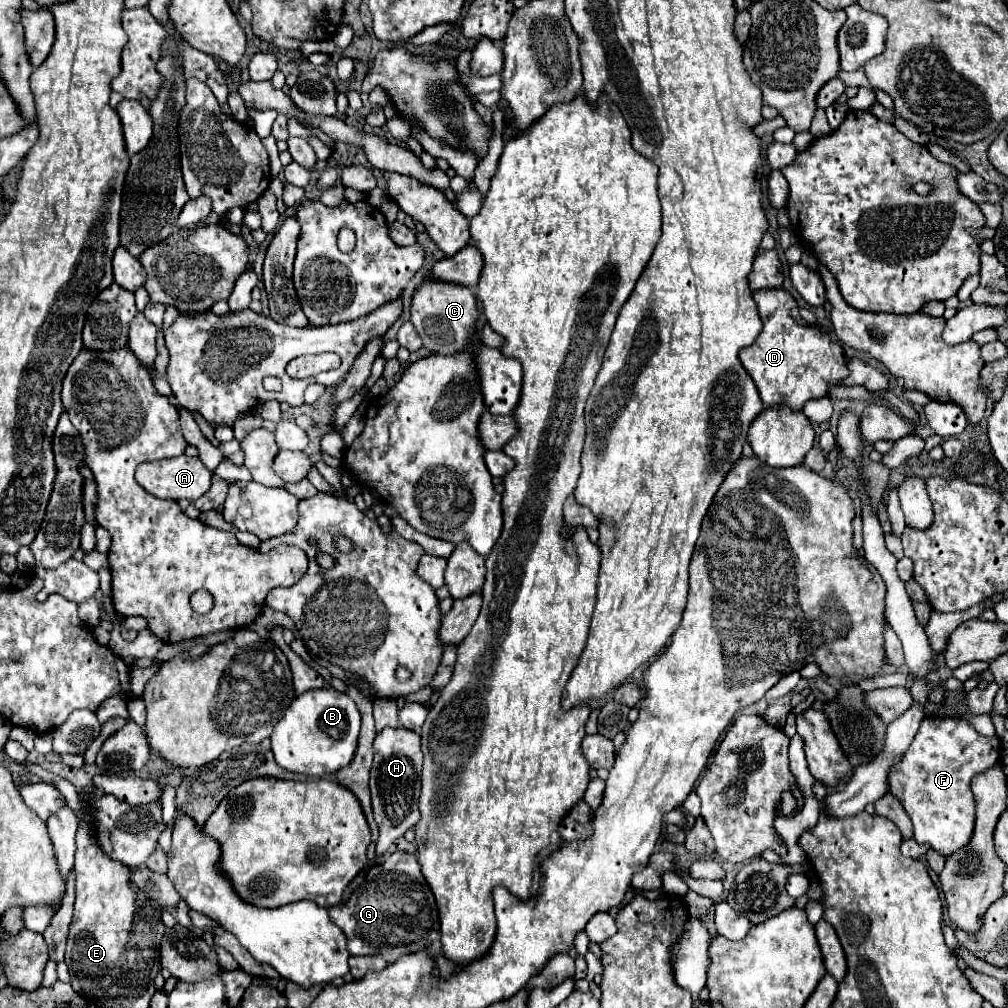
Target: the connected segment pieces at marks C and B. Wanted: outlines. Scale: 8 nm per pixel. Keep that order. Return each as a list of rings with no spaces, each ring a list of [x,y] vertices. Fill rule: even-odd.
[[[424,279],[420,287],[416,287],[412,295],[412,323],[422,337],[424,347],[430,353],[440,355],[452,355],[456,351],[462,351],[466,345],[474,341],[476,333],[476,321],[478,321],[478,307],[474,293],[458,283],[444,283],[436,279]]]
[[[316,689],[298,695],[284,717],[276,723],[272,733],[272,751],[276,763],[288,771],[302,773],[308,777],[322,777],[336,773],[352,761],[358,747],[360,733],[360,711],[356,703],[334,689]]]

